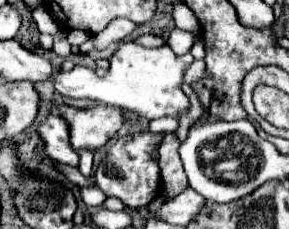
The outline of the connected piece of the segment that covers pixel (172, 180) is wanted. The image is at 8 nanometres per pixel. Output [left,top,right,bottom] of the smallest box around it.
[158,133,188,199]

